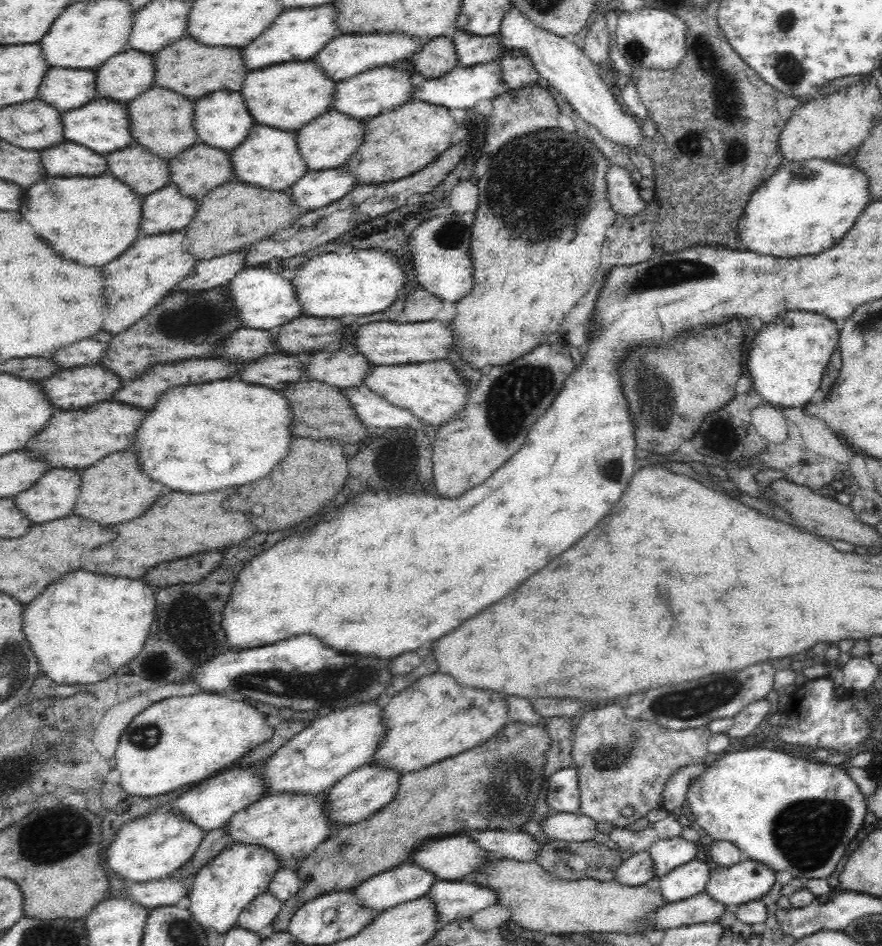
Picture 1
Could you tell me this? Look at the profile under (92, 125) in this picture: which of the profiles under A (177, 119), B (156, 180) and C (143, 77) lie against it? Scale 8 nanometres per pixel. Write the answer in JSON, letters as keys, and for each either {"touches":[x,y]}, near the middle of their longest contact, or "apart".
{"A":{"touches":[130,124]},"B":{"touches":[120,149]},"C":{"touches":[110,98]}}

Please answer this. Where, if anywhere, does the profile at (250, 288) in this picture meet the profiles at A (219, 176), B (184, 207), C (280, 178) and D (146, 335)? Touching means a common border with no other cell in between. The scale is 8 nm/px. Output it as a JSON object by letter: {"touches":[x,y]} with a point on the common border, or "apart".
{"A":"apart","B":"apart","C":"apart","D":{"touches":[234,306]}}

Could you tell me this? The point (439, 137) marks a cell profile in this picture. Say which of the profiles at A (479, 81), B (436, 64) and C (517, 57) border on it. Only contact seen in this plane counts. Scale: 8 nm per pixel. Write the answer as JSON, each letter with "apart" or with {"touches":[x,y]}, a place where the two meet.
{"A":{"touches":[432,103]},"B":"apart","C":"apart"}

